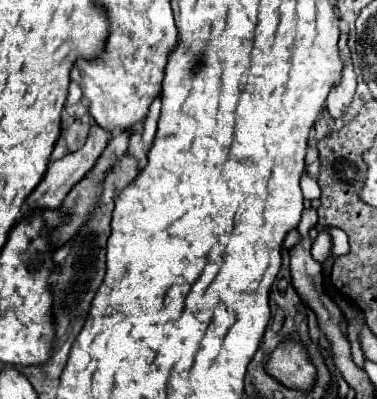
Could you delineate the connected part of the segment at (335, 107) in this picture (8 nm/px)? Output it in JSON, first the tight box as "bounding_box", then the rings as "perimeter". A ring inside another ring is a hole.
{"bounding_box":[327,25,355,119],"perimeter":[[[341,25],[341,39],[339,39],[339,57],[343,63],[343,75],[339,85],[329,93],[327,97],[327,111],[333,119],[339,119],[347,113],[353,95],[355,95],[355,71],[353,71],[353,63],[349,57],[349,47],[347,47],[347,25]]]}

